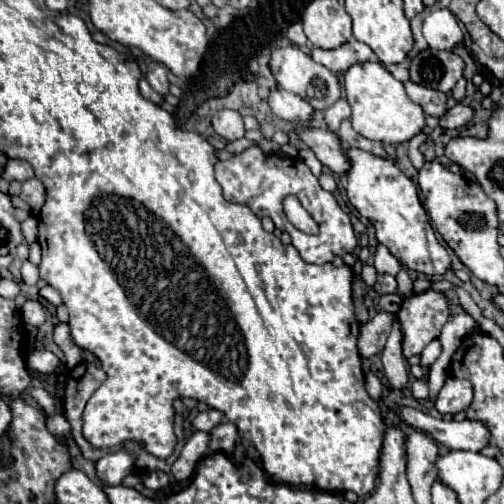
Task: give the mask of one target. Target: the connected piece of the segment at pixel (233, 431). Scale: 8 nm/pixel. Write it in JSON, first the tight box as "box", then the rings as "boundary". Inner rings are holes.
{"box":[210,423,238,453],"boundary":[[[220,423],[218,427],[214,427],[214,431],[210,431],[210,449],[232,453],[236,439],[238,439],[236,425],[234,423]]]}

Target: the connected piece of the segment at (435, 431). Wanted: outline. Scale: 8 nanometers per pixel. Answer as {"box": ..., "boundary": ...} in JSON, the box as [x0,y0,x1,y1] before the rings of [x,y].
{"box":[396,407,488,451],"boundary":[[[398,407],[396,413],[400,421],[430,435],[436,443],[448,449],[482,451],[488,445],[488,427],[480,421],[444,421],[414,407]]]}

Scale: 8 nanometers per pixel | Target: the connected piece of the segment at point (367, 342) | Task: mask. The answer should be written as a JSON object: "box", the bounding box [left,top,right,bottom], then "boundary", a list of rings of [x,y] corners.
{"box":[358,313,392,357],"boundary":[[[378,313],[372,321],[368,321],[362,329],[360,329],[360,337],[358,337],[358,351],[362,357],[372,357],[376,353],[382,353],[388,333],[392,329],[392,313]]]}

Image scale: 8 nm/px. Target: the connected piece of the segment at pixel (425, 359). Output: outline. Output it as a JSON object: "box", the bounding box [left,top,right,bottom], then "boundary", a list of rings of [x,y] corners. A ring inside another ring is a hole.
{"box":[420,339,440,381],"boundary":[[[434,339],[424,351],[422,351],[422,355],[420,355],[420,365],[422,367],[426,367],[426,373],[420,377],[422,381],[428,381],[428,373],[430,373],[430,365],[438,359],[438,355],[440,355],[440,341],[438,339]]]}

